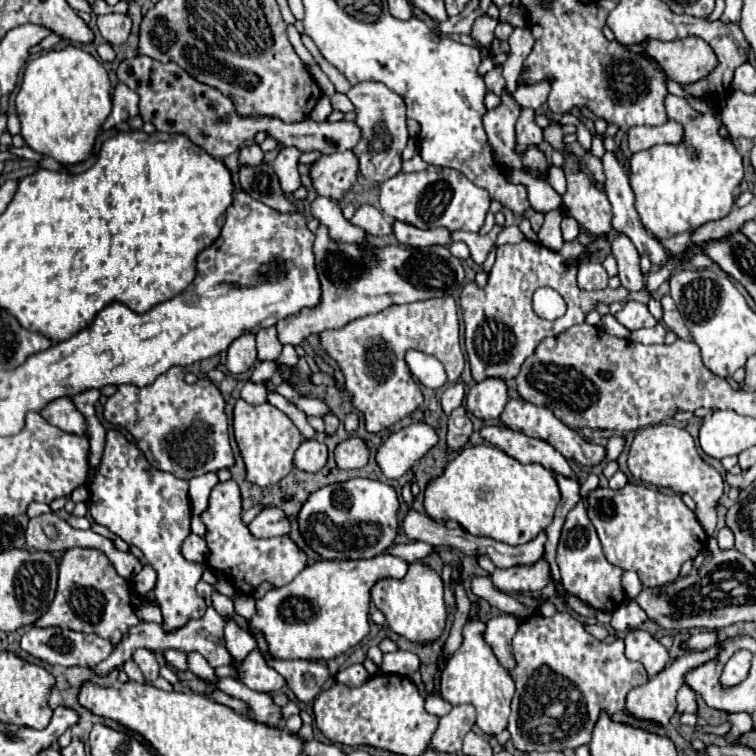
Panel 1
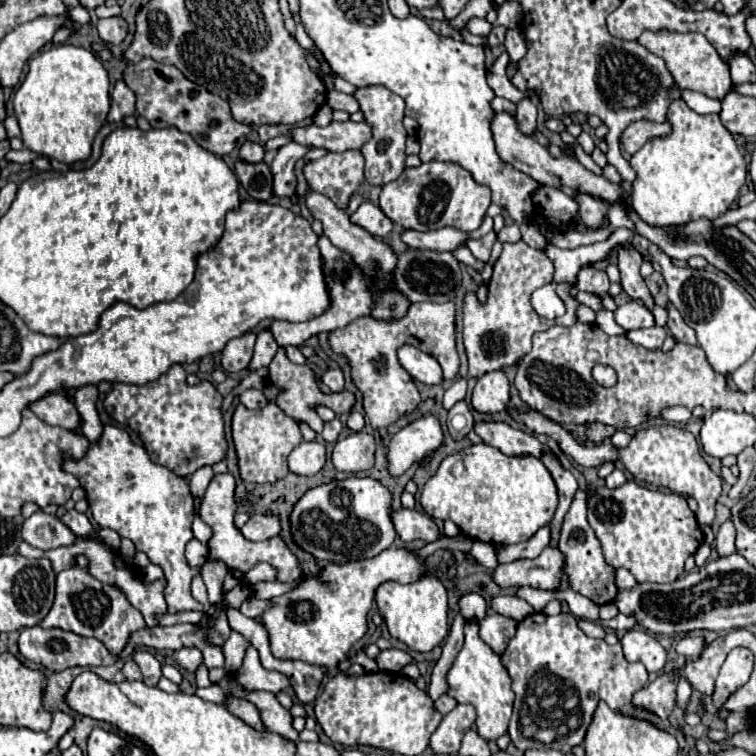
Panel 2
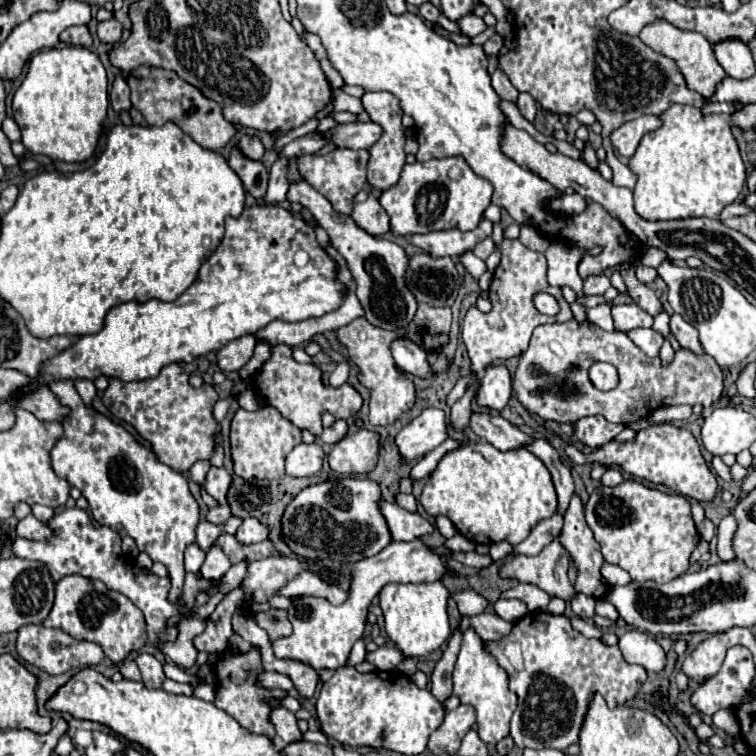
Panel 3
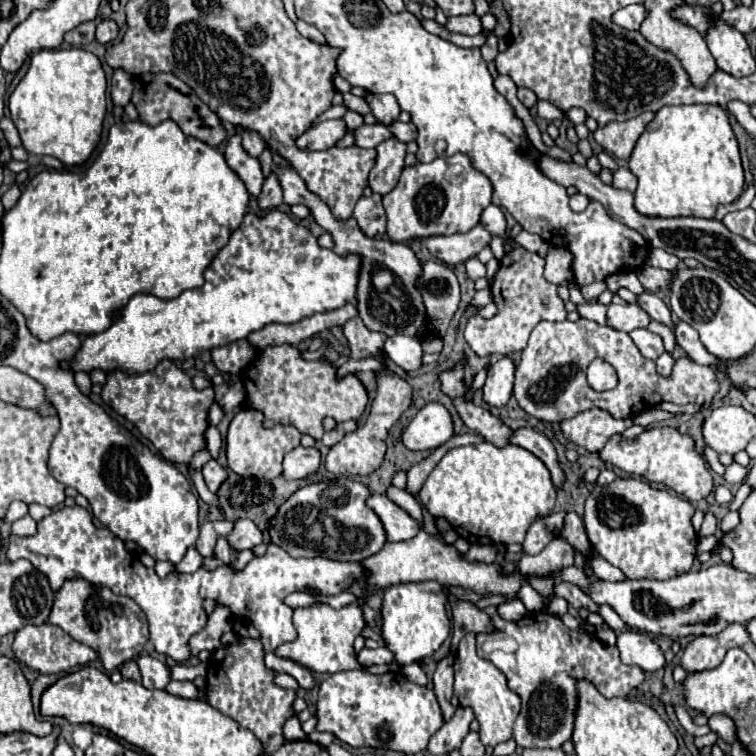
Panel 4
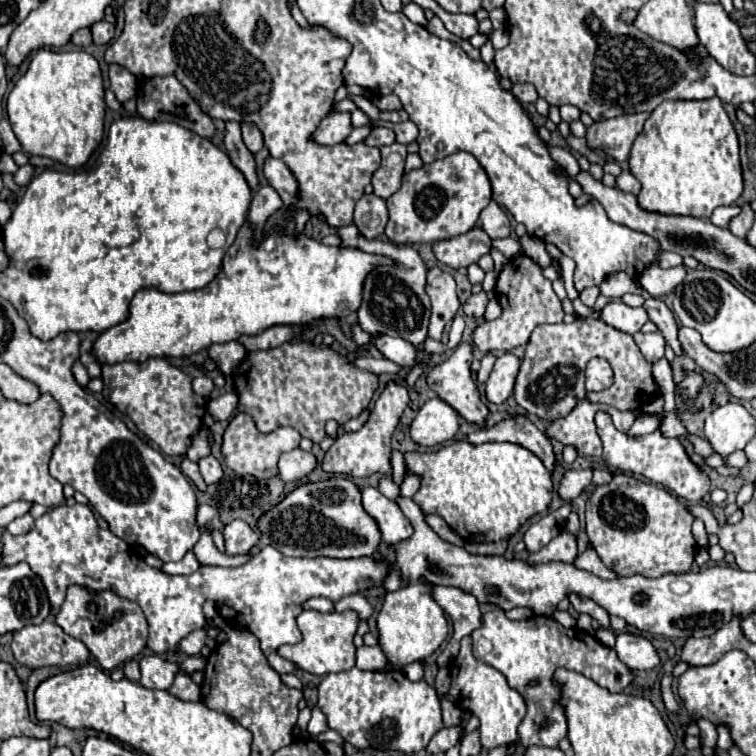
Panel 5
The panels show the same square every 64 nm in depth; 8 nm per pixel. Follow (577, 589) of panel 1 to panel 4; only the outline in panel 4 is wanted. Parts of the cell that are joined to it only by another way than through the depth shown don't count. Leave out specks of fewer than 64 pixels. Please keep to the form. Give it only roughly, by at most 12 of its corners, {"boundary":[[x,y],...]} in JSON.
{"boundary":[[566,514],[562,538],[586,558],[594,554],[580,516]]}

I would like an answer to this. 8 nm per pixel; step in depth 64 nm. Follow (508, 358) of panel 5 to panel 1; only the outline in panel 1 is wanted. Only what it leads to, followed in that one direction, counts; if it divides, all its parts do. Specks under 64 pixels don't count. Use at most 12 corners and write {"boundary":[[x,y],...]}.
{"boundary":[[504,378],[476,382],[466,410],[480,420],[498,418],[508,402]]}

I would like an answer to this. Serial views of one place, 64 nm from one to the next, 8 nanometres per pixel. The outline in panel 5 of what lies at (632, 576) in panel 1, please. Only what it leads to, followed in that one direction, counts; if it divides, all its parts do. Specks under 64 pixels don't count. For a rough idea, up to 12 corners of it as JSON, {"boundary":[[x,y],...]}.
{"boundary":[[586,548],[572,564],[598,578],[616,578],[594,548]]}

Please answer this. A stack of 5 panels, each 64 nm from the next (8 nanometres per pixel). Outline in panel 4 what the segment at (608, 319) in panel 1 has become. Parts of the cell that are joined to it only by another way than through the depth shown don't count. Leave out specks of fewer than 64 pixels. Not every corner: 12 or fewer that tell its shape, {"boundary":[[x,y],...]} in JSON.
{"boundary":[[578,304],[582,318],[606,326],[606,306]]}

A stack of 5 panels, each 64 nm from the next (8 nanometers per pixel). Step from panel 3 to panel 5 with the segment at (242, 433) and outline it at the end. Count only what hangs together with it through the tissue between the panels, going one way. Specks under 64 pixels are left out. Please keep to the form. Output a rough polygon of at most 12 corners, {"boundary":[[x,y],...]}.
{"boundary":[[236,414],[222,438],[222,456],[236,474],[268,480],[282,452],[294,450],[294,428],[258,432]]}

